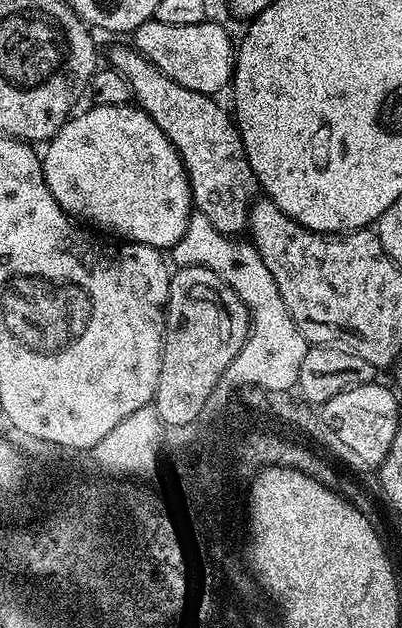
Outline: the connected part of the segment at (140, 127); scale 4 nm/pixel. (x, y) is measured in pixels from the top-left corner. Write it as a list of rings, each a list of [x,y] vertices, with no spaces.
[[[94,105],[91,111],[86,111],[83,115],[75,114],[67,118],[58,134],[49,140],[50,147],[44,151],[44,158],[41,160],[42,169],[46,177],[46,184],[52,193],[52,197],[60,204],[62,210],[71,216],[79,215],[82,219],[91,219],[94,223],[99,223],[102,227],[107,227],[110,231],[115,231],[118,235],[123,235],[126,239],[131,239],[131,244],[141,245],[142,247],[154,247],[157,249],[170,249],[174,244],[180,241],[180,237],[186,232],[186,225],[190,221],[192,214],[192,196],[190,193],[190,180],[185,174],[178,173],[174,175],[174,170],[179,170],[180,160],[178,152],[174,150],[174,145],[170,139],[156,125],[152,115],[146,114],[145,111],[134,105]]]

